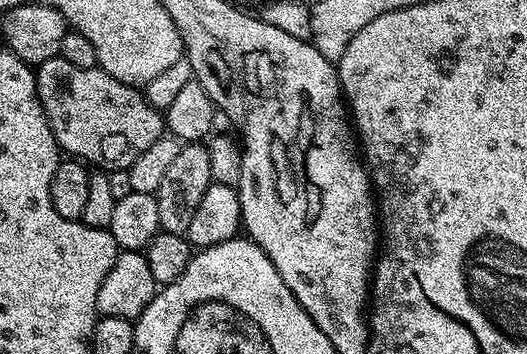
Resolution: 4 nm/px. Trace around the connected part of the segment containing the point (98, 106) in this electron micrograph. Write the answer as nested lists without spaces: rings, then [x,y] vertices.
[[[58,55],[38,65],[35,85],[43,112],[47,115],[47,121],[60,149],[68,157],[78,158],[91,166],[96,164],[99,167],[96,169],[130,168],[133,162],[137,162],[137,158],[141,158],[141,154],[145,154],[145,150],[149,150],[149,146],[153,146],[153,142],[157,142],[165,134],[164,113],[153,107],[138,87],[117,82],[117,78],[113,78],[98,66],[93,68],[73,66]]]

